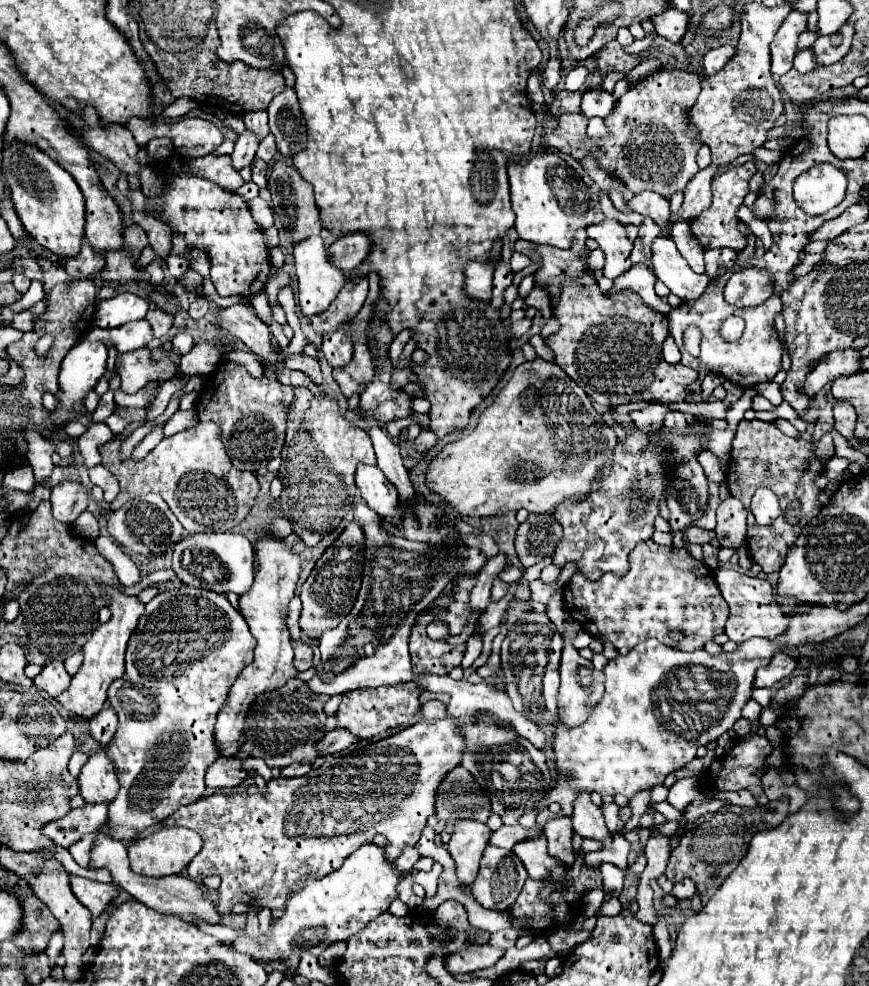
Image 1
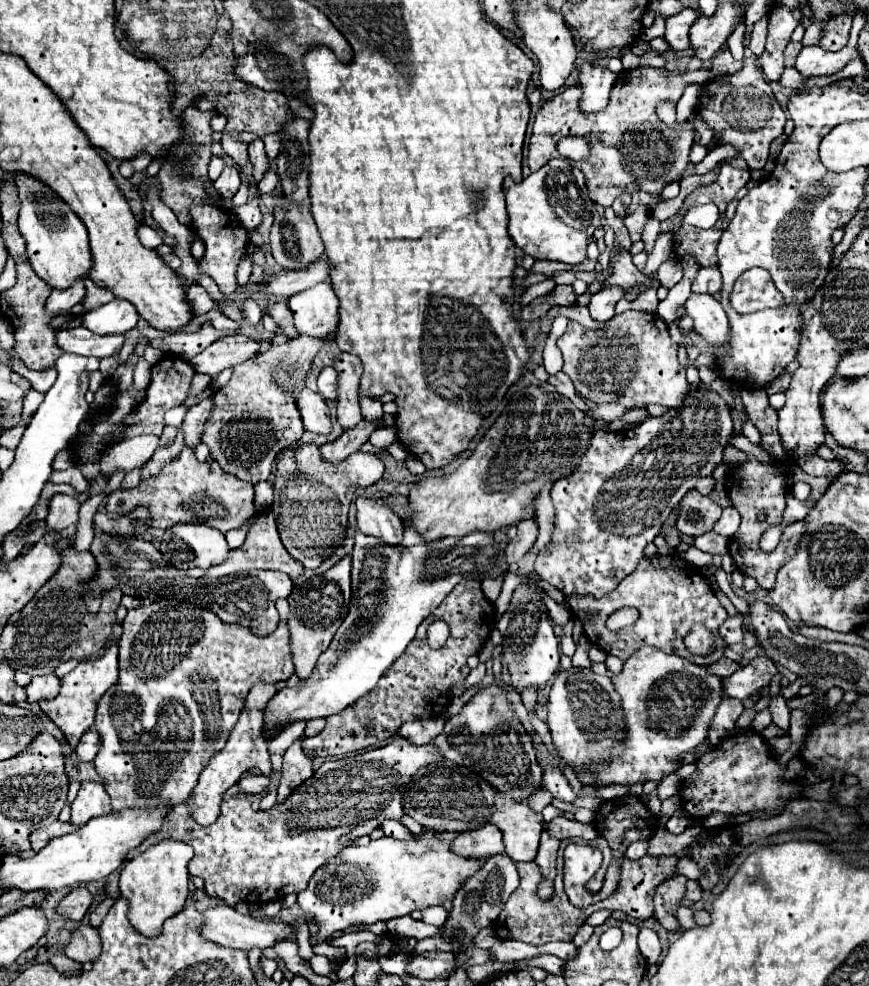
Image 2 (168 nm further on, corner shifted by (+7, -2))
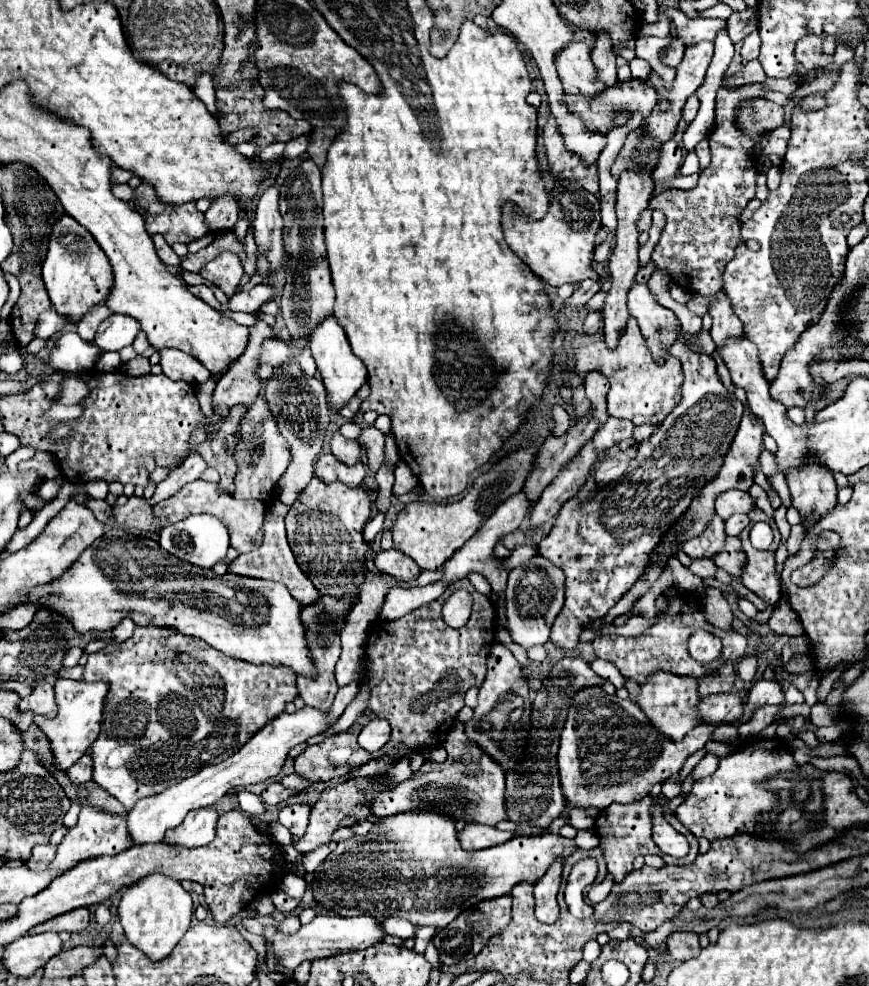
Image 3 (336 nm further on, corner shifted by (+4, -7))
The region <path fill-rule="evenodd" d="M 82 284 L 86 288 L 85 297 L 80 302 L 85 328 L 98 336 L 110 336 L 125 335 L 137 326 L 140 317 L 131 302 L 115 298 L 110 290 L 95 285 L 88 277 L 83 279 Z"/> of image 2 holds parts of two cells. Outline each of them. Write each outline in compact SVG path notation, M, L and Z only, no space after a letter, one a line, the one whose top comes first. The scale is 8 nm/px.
M88 277L83 279L82 284L86 288L85 297L80 302L83 305L84 313L91 313L92 310L99 309L100 306L104 306L104 304L108 304L111 300L115 299L110 290L95 285L95 282L91 281Z
M115 298L108 304L82 315L82 325L98 336L125 335L140 319L135 306L128 300Z

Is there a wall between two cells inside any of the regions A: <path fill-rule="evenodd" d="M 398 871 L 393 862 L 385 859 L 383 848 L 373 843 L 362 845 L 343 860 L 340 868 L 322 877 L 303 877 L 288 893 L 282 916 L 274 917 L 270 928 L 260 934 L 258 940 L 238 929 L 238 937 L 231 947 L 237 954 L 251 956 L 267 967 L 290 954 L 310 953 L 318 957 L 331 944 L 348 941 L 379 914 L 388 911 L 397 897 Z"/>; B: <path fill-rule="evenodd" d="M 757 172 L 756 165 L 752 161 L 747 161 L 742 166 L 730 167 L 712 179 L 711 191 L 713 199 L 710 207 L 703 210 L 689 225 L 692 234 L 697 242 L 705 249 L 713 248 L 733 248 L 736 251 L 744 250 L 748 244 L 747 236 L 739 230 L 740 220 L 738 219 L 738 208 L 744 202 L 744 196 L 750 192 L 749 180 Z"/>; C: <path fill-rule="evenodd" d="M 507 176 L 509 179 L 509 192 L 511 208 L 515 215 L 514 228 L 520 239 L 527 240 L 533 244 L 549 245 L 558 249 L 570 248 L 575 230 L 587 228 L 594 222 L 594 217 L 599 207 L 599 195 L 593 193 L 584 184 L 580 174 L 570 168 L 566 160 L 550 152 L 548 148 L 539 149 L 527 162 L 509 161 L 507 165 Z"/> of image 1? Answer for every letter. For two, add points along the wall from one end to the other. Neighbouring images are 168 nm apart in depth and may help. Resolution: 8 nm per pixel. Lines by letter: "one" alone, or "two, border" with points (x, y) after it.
A: one
B: one
C: one

